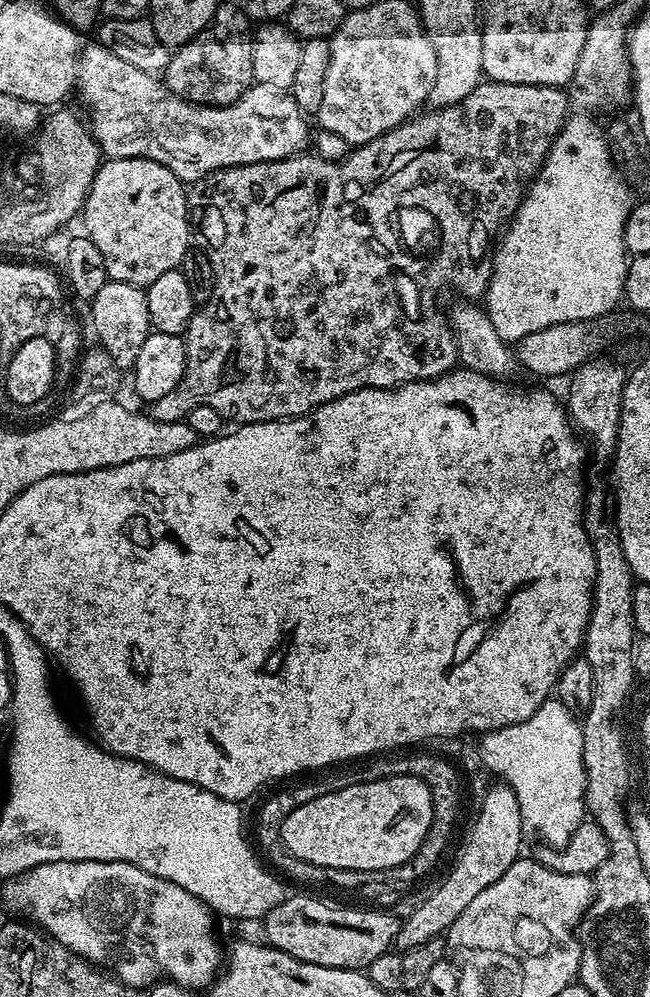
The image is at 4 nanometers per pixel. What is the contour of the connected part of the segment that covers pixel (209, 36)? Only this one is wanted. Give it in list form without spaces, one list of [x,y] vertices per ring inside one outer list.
[[[224,2],[216,9],[212,23],[199,32],[188,44],[171,53],[168,66],[162,73],[162,83],[169,92],[192,104],[205,104],[221,108],[238,102],[242,94],[252,87],[252,38],[253,21],[242,10],[230,2]]]

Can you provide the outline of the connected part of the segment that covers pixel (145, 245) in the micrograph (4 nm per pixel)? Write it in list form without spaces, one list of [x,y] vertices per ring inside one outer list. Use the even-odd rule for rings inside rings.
[[[137,156],[121,160],[108,158],[101,163],[88,191],[82,213],[83,231],[92,239],[94,246],[102,250],[102,258],[111,279],[147,286],[162,278],[162,274],[177,271],[184,255],[190,250],[188,215],[190,209],[185,185],[166,166]]]

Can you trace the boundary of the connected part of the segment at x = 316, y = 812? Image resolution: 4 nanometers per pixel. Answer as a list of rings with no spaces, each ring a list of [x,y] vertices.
[[[414,776],[386,777],[384,780],[346,786],[306,802],[290,814],[281,828],[281,838],[298,858],[321,870],[380,871],[406,862],[427,838],[432,820],[432,793]]]

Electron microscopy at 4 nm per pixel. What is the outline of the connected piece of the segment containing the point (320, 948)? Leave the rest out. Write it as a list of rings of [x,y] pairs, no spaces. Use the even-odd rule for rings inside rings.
[[[292,896],[273,904],[262,921],[271,947],[282,950],[307,964],[327,968],[364,970],[378,954],[395,945],[398,920],[391,911],[363,912],[360,908],[336,908],[316,920],[316,900],[312,896]]]

